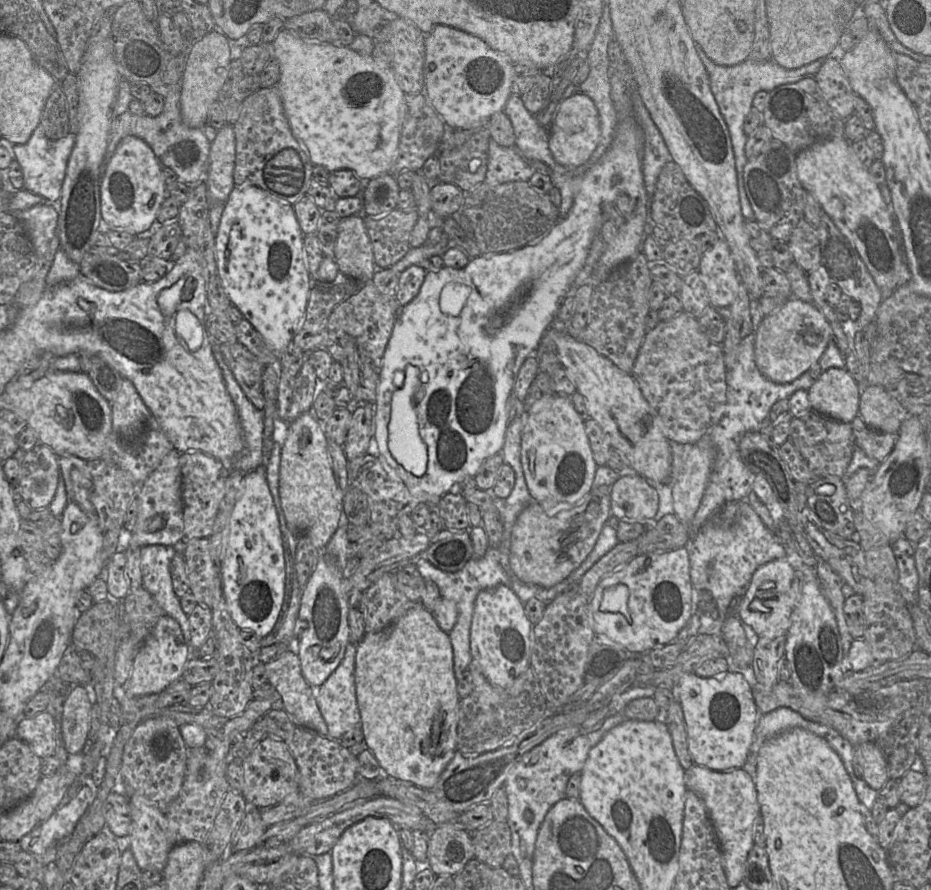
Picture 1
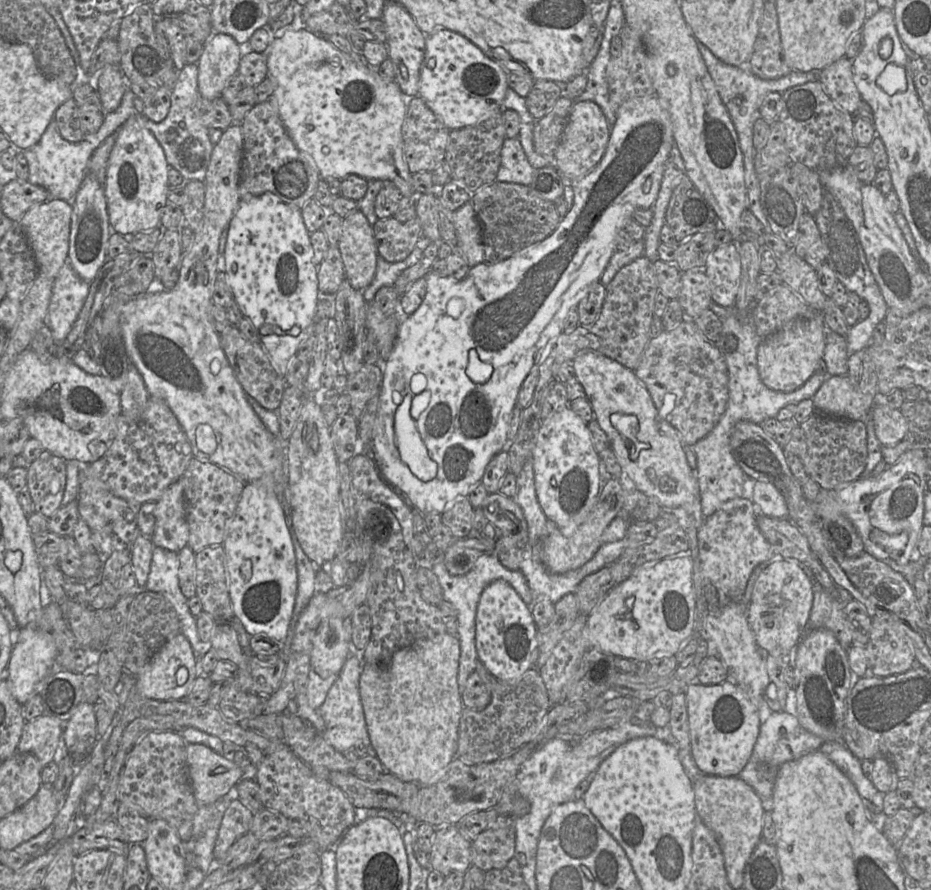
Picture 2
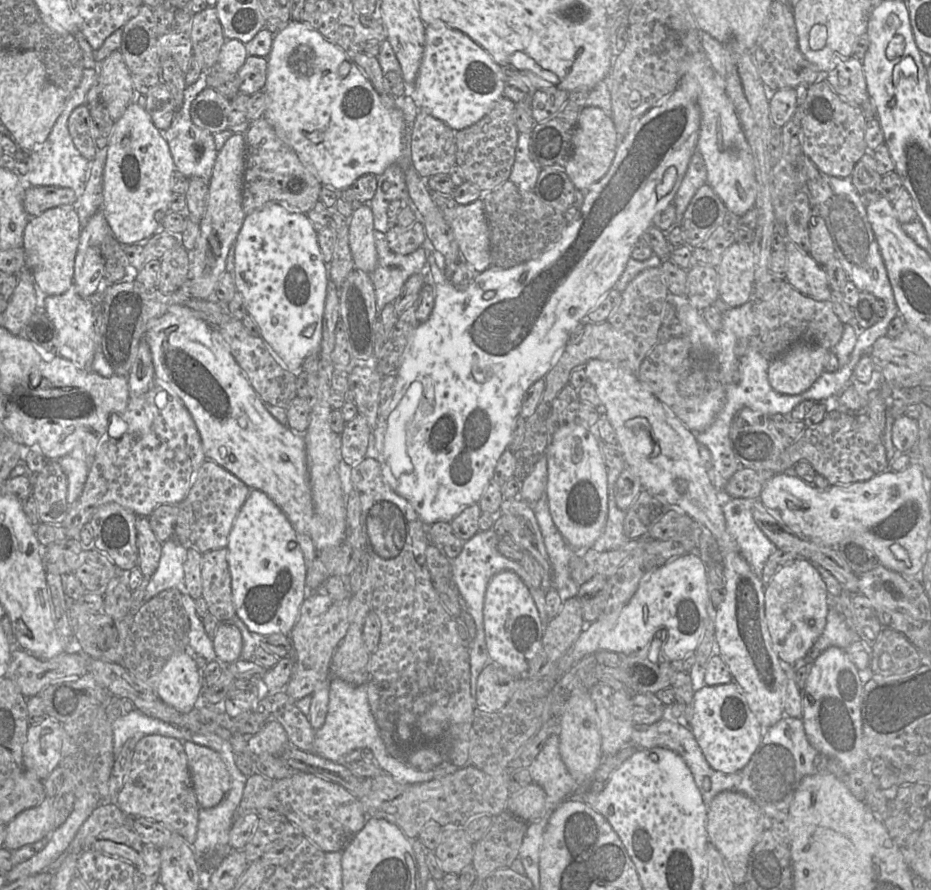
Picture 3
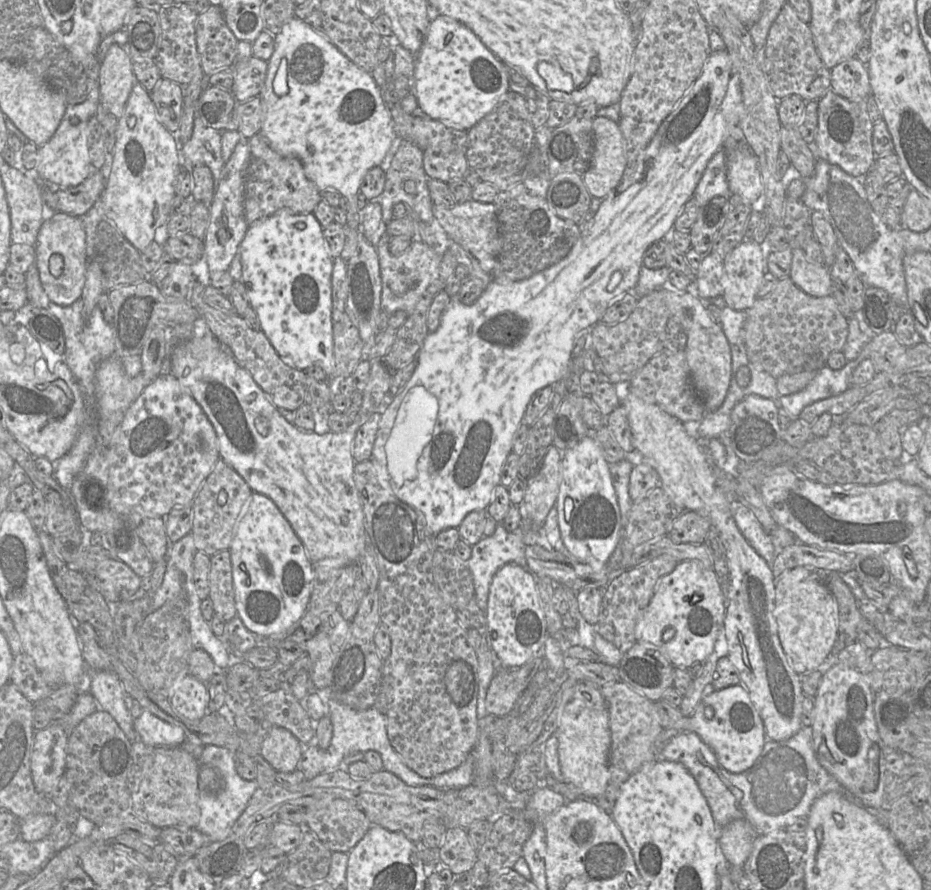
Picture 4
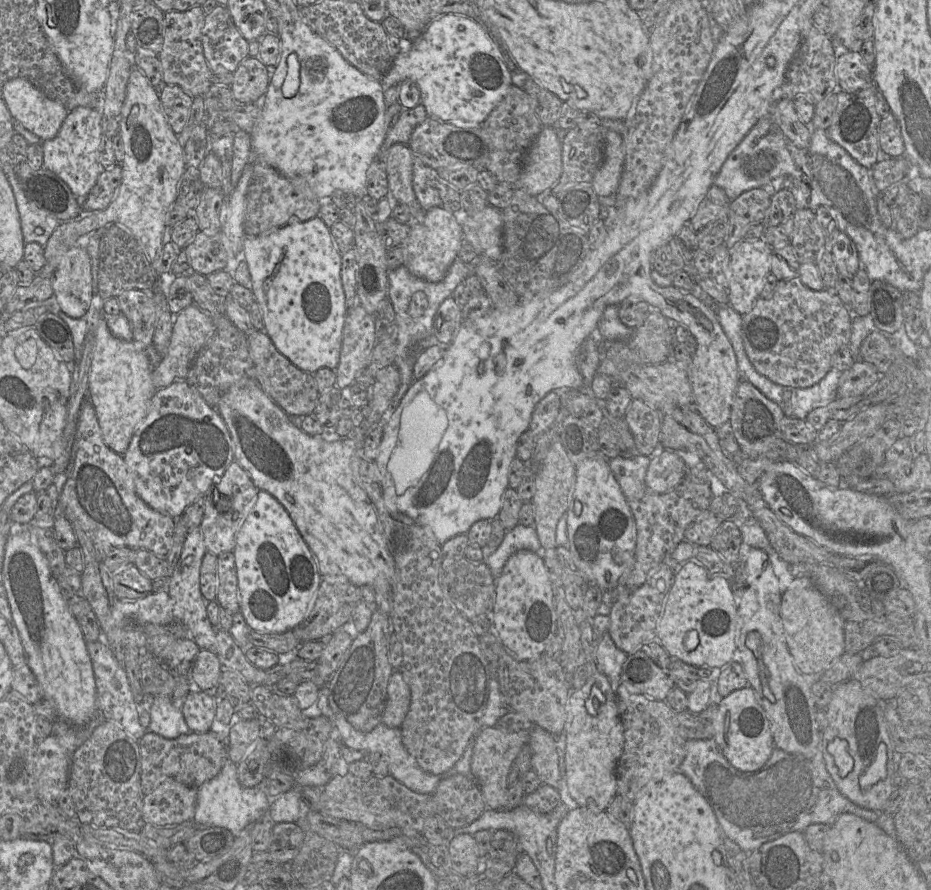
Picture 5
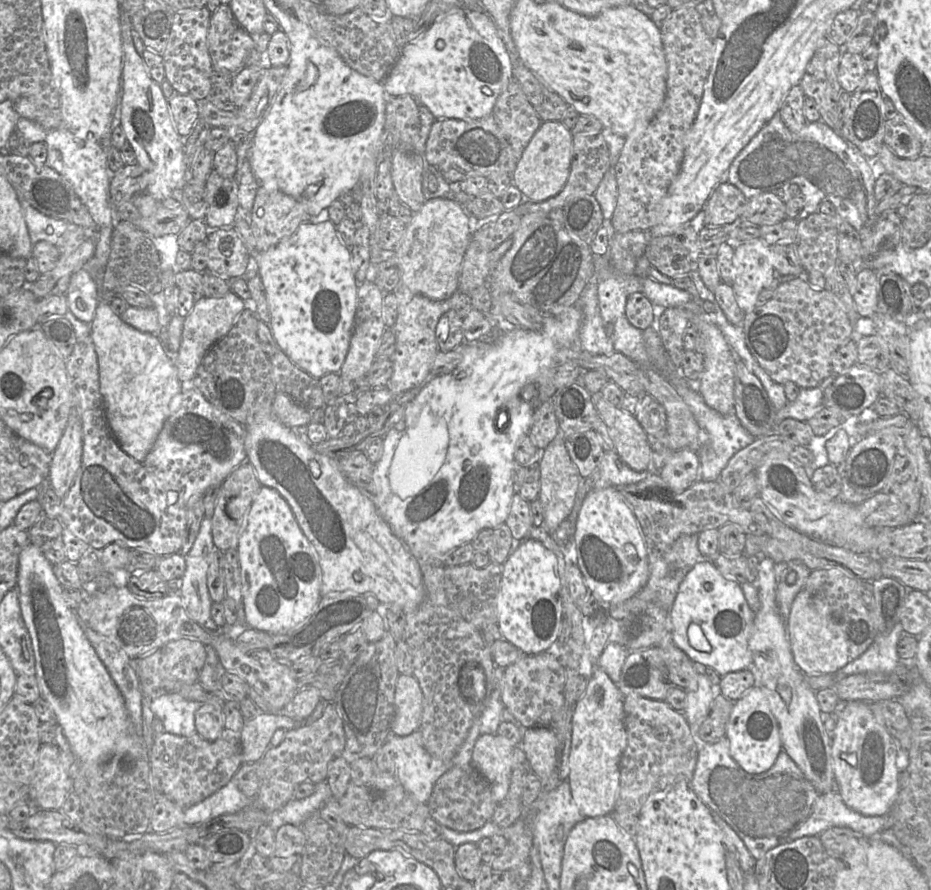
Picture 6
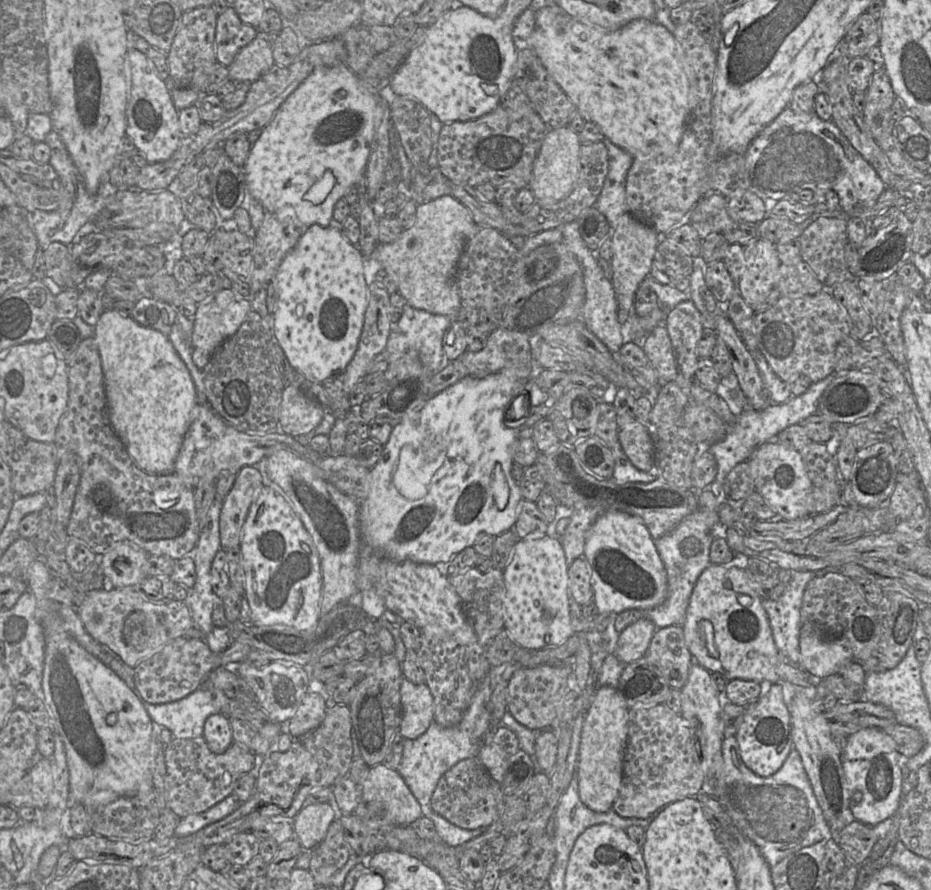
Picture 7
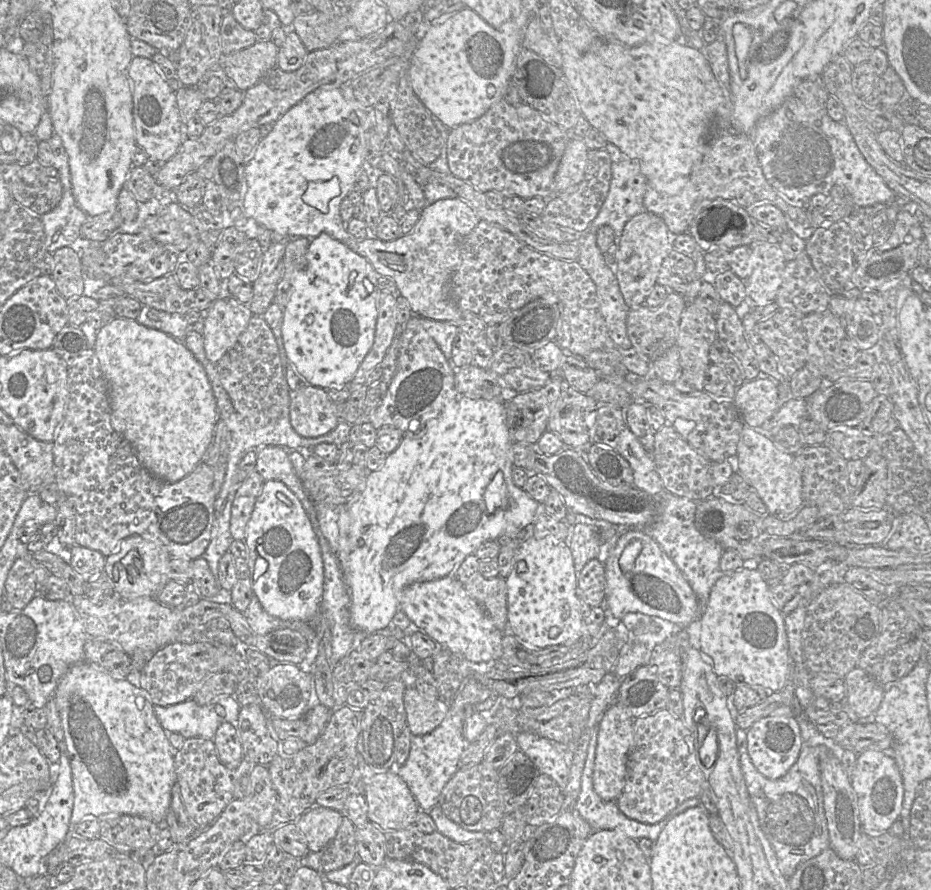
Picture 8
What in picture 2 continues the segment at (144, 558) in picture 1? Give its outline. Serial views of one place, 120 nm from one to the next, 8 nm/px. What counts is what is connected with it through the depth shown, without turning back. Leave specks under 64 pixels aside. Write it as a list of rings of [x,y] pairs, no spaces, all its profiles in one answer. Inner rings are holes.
[[[162,547],[153,550],[151,568],[145,589],[162,594],[175,608],[180,621],[181,633],[190,642],[197,656],[203,656],[212,647],[203,642],[198,634],[196,617],[192,615],[188,598],[181,591],[178,578],[179,555]]]

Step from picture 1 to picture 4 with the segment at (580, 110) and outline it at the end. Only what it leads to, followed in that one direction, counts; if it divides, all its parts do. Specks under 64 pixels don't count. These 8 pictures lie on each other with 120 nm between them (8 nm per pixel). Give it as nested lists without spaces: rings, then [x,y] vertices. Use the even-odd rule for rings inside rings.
[[[596,116],[592,120],[593,157],[583,182],[593,198],[603,199],[620,182],[626,168],[624,140],[616,122]]]

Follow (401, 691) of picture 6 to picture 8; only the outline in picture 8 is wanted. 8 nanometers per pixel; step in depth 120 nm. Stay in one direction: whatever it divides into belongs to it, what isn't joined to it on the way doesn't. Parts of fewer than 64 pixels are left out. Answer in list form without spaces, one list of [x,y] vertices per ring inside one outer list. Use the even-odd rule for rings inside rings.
[[[406,687],[404,707],[407,726],[412,735],[424,735],[432,732],[444,720],[449,703],[442,699],[428,700],[415,687]]]

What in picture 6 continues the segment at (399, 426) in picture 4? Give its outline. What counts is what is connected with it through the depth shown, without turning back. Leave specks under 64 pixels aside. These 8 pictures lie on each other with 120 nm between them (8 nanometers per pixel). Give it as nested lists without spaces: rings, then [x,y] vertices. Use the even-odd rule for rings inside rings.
[[[424,406],[416,425],[407,428],[395,450],[388,473],[392,491],[401,499],[418,494],[424,489],[442,466],[446,454],[445,434],[440,430],[438,418],[430,406]]]

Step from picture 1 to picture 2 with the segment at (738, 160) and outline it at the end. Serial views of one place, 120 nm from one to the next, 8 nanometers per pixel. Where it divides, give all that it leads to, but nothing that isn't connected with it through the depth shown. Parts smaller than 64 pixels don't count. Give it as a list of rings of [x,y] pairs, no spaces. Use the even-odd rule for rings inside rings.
[[[697,40],[698,49],[705,62],[707,70],[716,86],[716,89],[721,97],[722,102],[727,108],[729,115],[733,121],[736,129],[740,147],[744,158],[744,177],[747,190],[748,209],[753,215],[764,225],[768,231],[768,222],[762,211],[760,204],[760,186],[755,175],[754,167],[754,145],[753,145],[753,126],[755,121],[762,117],[760,107],[764,98],[770,92],[783,93],[787,89],[805,84],[810,81],[819,80],[819,73],[821,70],[812,70],[808,72],[801,72],[793,70],[786,76],[777,79],[761,79],[754,75],[746,66],[733,66],[719,60],[702,42]]]

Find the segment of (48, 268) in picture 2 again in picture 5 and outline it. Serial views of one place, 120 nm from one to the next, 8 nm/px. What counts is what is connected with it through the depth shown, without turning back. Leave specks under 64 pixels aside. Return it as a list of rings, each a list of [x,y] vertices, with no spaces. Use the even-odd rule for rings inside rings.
[[[72,246],[62,252],[52,277],[54,296],[61,310],[72,318],[82,318],[93,300],[91,265],[84,248]]]

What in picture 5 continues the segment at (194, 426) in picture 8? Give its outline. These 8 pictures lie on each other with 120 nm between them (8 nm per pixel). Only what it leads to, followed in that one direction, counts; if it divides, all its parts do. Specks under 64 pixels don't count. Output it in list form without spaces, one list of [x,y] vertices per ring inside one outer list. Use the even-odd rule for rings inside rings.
[[[101,311],[94,334],[94,348],[88,377],[88,399],[91,401],[106,445],[123,455],[136,427],[145,416],[150,399],[156,392],[146,346],[133,340],[116,338],[109,330]]]

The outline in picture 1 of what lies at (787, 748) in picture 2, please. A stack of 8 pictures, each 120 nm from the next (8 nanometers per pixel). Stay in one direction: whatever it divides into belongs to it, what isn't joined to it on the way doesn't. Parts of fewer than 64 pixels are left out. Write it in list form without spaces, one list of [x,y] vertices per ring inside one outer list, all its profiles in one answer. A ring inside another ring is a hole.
[[[780,707],[761,715],[755,728],[754,740],[751,744],[747,761],[742,769],[754,780],[756,756],[761,746],[769,739],[794,728],[808,730],[823,738],[831,729],[824,724],[806,719],[798,712],[787,707]]]

